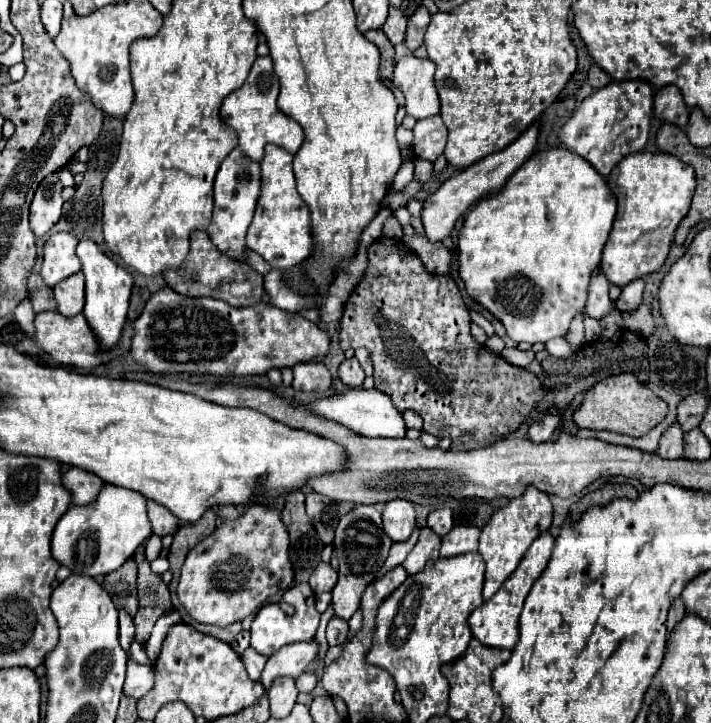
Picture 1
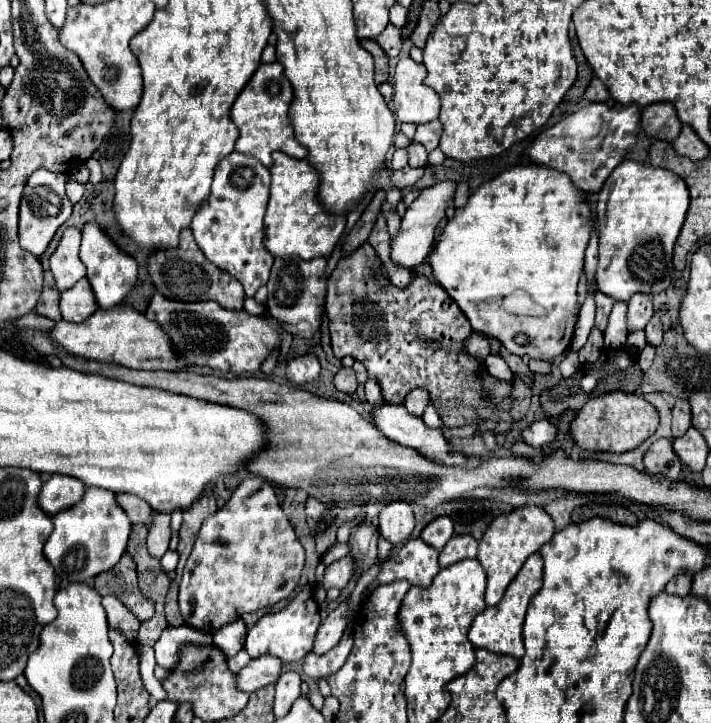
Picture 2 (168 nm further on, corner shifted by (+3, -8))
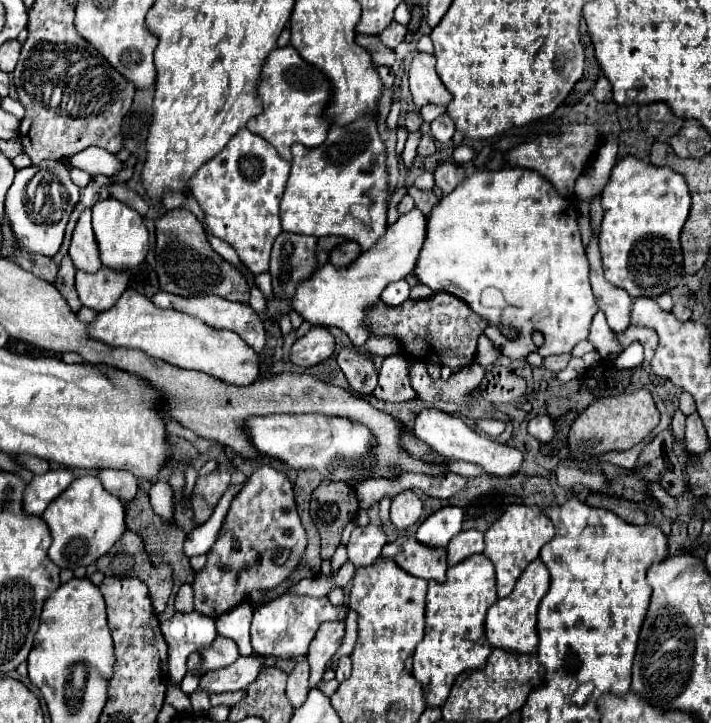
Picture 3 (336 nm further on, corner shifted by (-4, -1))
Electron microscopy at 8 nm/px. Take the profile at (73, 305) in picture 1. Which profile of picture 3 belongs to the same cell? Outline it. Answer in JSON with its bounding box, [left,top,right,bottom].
[76,267,130,311]

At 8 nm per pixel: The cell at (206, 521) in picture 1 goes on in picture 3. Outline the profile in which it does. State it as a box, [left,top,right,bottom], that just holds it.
[192,471,230,525]

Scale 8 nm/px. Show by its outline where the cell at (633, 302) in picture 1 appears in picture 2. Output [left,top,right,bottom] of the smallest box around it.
[627,294,653,334]

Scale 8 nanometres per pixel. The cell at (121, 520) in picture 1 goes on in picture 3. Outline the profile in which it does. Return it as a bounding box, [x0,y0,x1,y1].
[42,475,126,569]

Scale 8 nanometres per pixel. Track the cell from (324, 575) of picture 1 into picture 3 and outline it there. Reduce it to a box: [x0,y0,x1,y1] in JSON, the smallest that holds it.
[348,525,388,567]

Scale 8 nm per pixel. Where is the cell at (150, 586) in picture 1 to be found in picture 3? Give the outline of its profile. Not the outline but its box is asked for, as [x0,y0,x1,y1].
[126,487,194,621]

